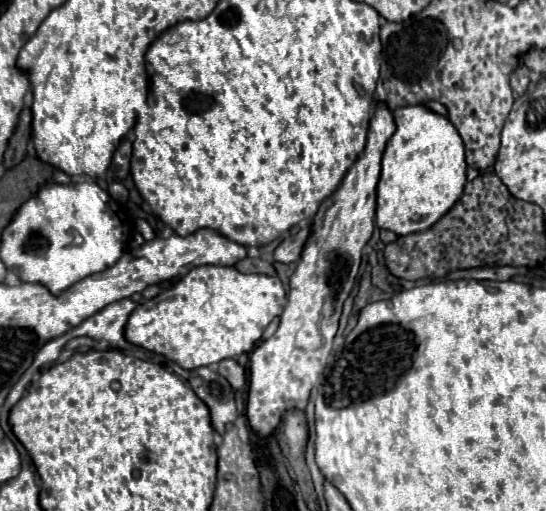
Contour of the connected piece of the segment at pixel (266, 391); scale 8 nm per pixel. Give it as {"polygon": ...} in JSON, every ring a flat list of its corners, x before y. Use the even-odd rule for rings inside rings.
{"polygon":[[378,102,376,116,370,122,364,152,348,170,340,188,320,204,320,210,314,216,312,234,304,246,296,272,290,278,288,304,280,316,276,334,264,340,250,354,250,390,246,416,252,430,260,436,274,432,288,408,304,410,310,390,320,382,320,374,332,352,332,338,338,330,342,302,348,298,356,284,362,248,374,230,380,160,394,130,396,126,392,112,388,106,384,106,384,102]]}

